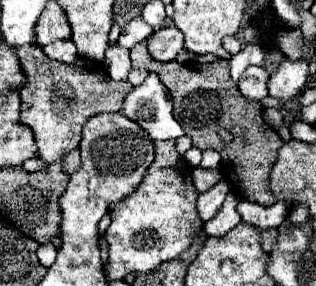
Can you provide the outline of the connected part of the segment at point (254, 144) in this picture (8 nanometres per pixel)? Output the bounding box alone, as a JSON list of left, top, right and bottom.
[131,41,285,205]

